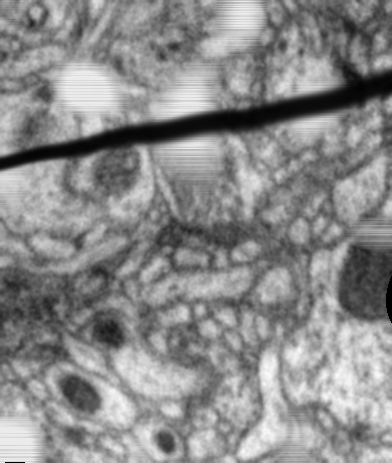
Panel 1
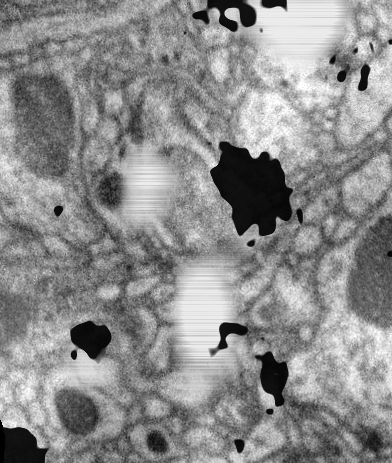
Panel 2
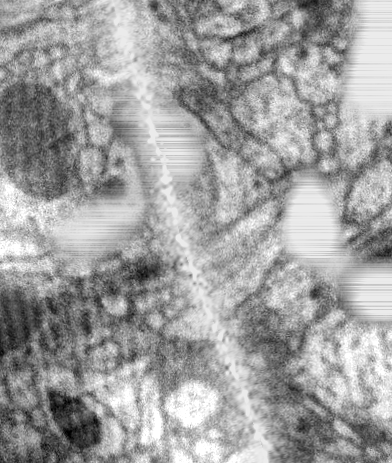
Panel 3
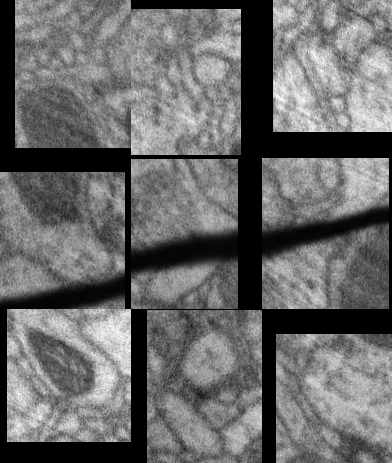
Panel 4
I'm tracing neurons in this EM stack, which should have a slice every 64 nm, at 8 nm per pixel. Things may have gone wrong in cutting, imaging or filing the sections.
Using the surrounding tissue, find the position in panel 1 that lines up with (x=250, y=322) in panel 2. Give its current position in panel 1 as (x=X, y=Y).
(x=252, y=304)

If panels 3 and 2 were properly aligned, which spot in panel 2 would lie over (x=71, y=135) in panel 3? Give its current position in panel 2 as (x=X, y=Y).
(x=78, y=123)

